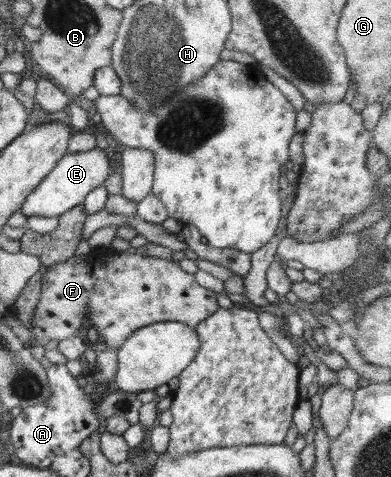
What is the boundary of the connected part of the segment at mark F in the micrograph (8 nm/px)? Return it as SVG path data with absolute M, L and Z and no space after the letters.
M92 248L82 257L72 255L64 262L56 263L43 273L41 280L41 297L36 305L32 318L31 332L34 343L46 344L51 340L59 342L74 335L79 335L84 324L84 317L90 318L92 327L96 327L98 335L104 337L106 347L120 349L122 343L132 336L132 332L154 322L183 322L195 328L199 322L208 318L219 309L216 302L217 293L200 286L193 274L180 268L178 262L154 258L142 251L129 254L112 253L104 248Z

